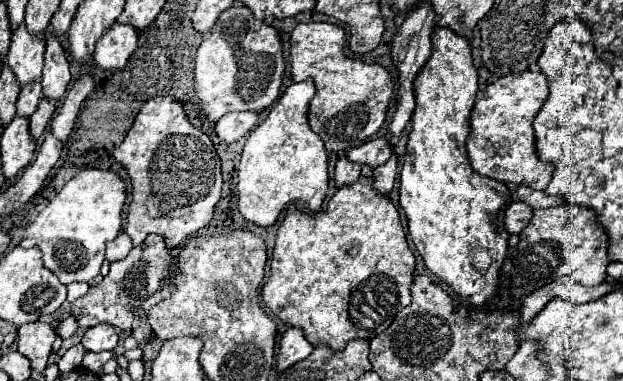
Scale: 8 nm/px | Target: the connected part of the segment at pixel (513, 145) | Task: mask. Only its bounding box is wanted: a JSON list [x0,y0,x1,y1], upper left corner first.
[466,69,554,189]

